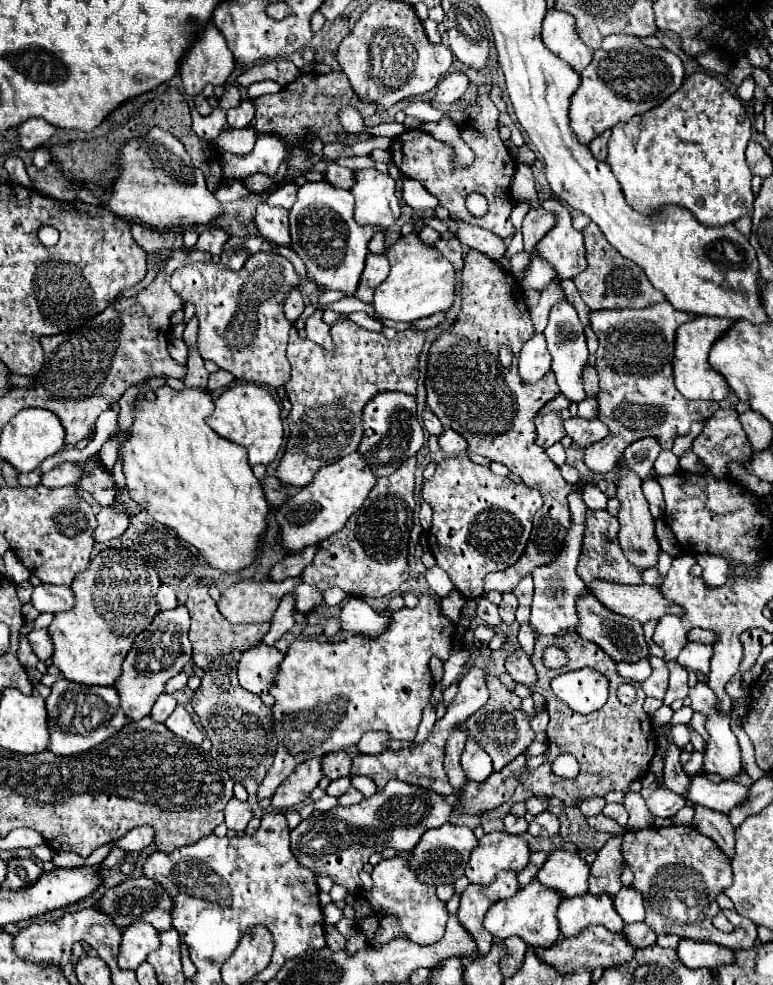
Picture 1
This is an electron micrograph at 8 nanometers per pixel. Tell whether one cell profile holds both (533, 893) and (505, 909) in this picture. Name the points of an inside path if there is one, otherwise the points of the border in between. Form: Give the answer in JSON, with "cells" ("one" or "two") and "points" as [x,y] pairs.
{"cells":"one","points":[[519,909]]}

